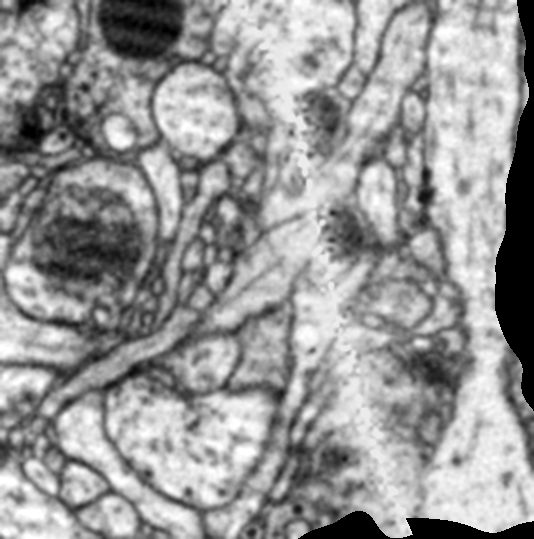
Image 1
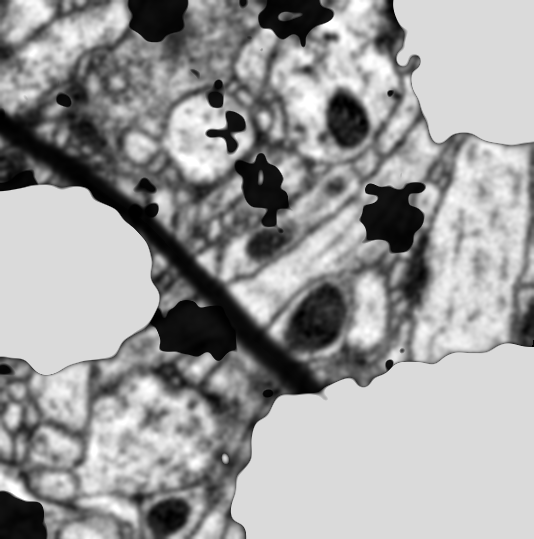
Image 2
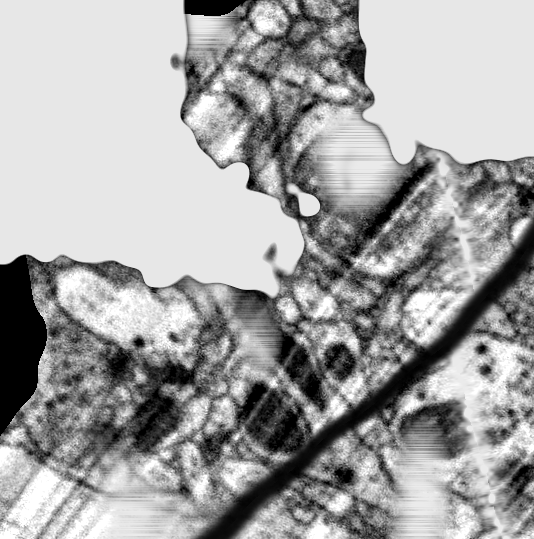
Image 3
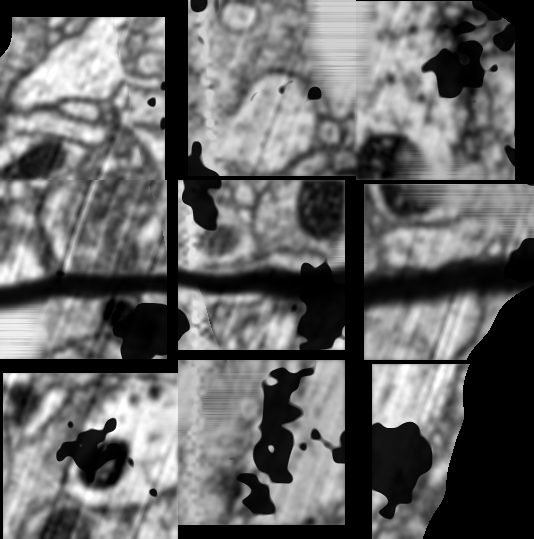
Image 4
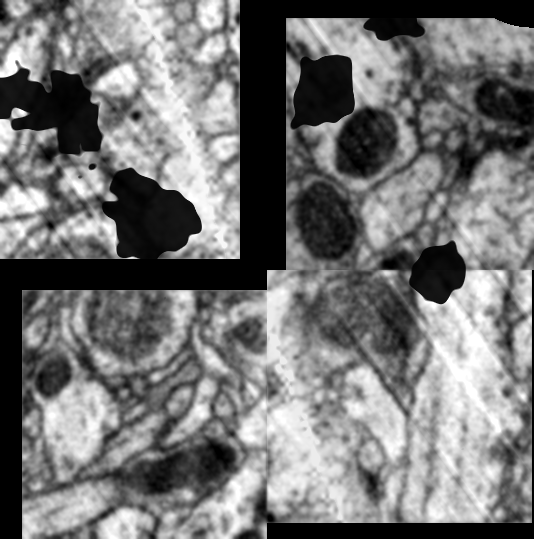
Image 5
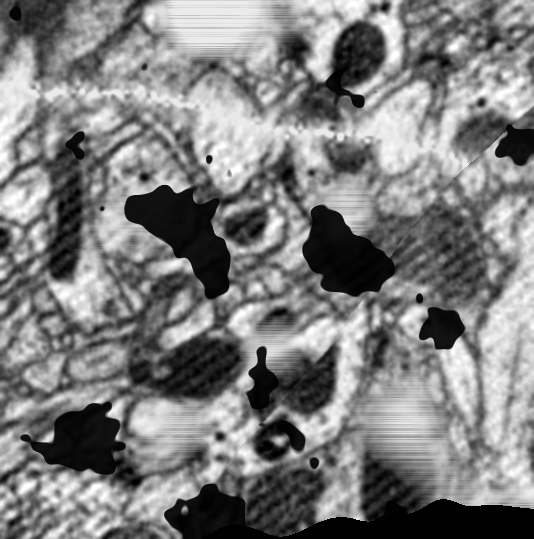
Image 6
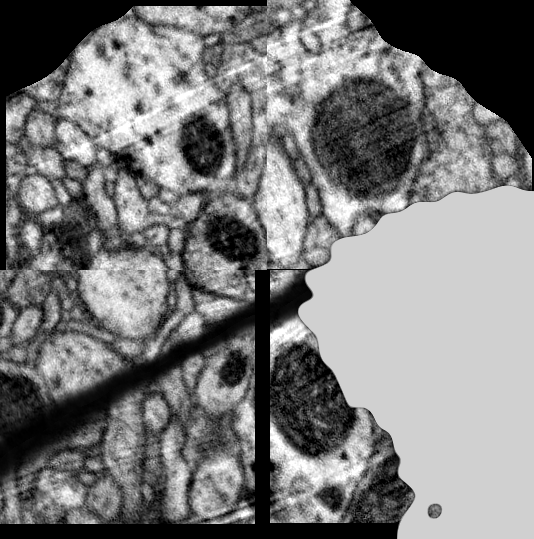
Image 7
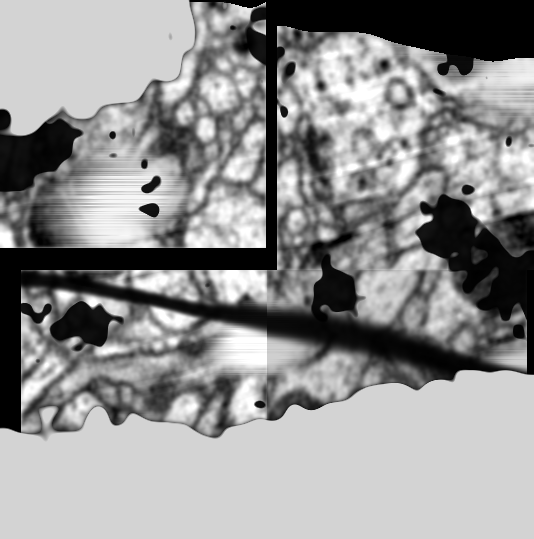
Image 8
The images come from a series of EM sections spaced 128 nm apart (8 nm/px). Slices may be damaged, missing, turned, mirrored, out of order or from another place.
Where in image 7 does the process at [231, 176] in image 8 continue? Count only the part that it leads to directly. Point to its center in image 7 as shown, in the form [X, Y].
[101, 205]

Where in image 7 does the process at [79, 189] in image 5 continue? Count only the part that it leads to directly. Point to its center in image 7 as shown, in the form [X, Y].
[33, 284]

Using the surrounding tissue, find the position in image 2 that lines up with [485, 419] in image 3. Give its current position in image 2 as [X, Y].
[342, 53]

